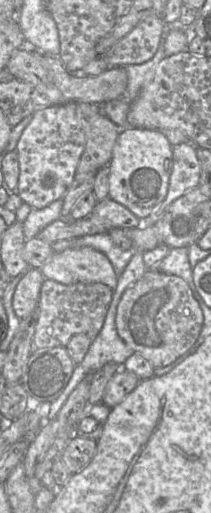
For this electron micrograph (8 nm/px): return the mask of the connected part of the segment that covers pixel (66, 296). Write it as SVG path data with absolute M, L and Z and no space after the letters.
M45 279L37 306L38 319L35 325L31 351L45 348L66 347L70 339L85 334L92 340L100 333L114 290L102 283L75 283L65 285Z

